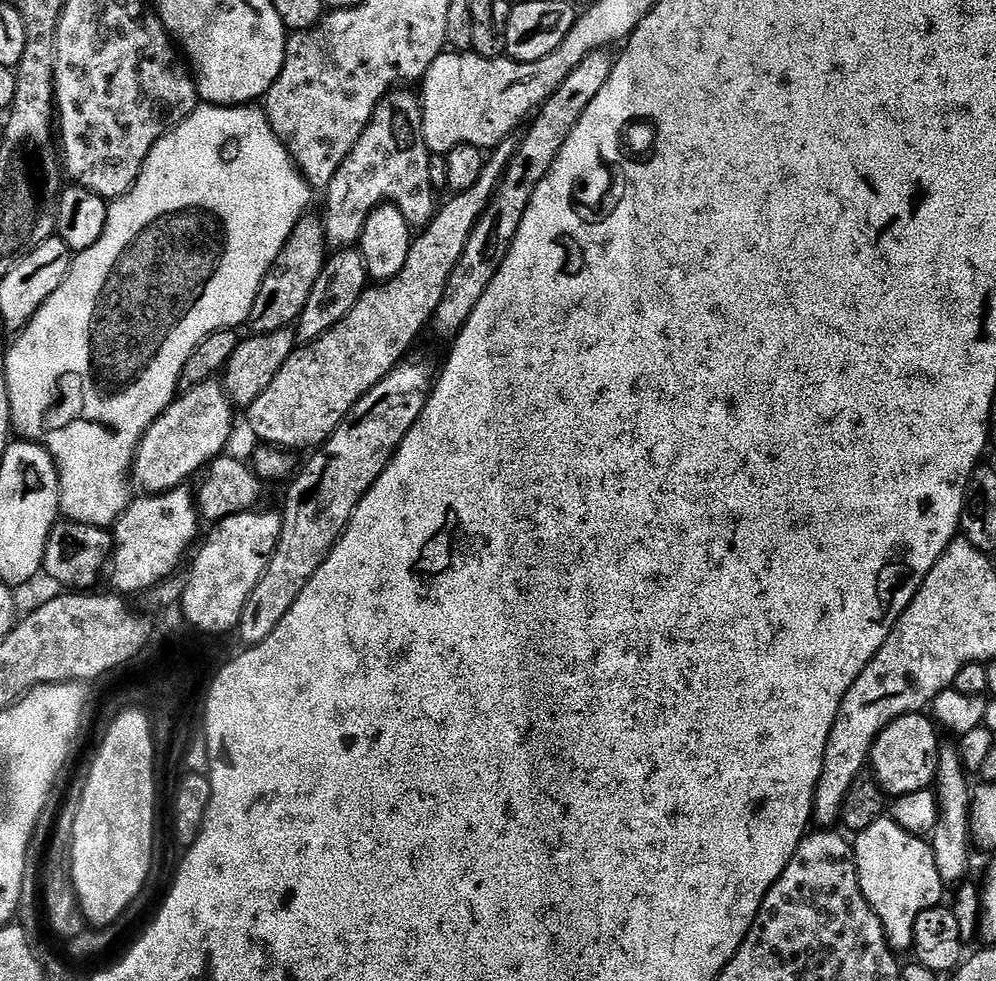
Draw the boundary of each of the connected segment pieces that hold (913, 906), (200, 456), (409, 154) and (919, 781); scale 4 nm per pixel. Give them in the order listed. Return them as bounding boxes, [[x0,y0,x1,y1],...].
[[854,818,946,954],[131,379,234,494],[324,91,438,250],[870,712,942,797]]

